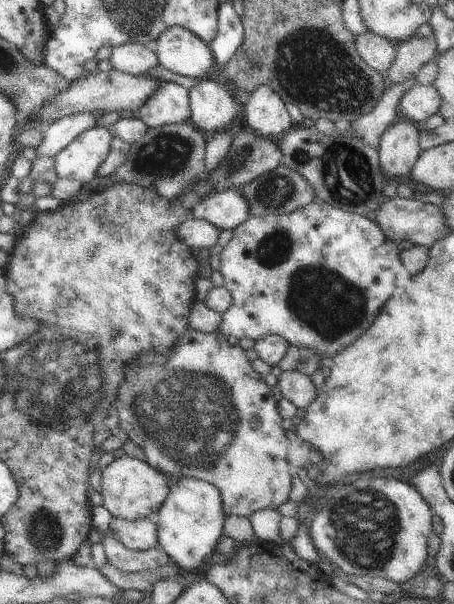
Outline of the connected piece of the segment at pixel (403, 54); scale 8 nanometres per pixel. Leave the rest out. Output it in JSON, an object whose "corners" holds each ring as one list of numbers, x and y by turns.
{"corners":[[435,35,429,38,415,36,397,45,397,48,396,58,391,68,384,73,386,85,389,87,412,78,421,66,428,64,429,60,433,60,437,54]]}

